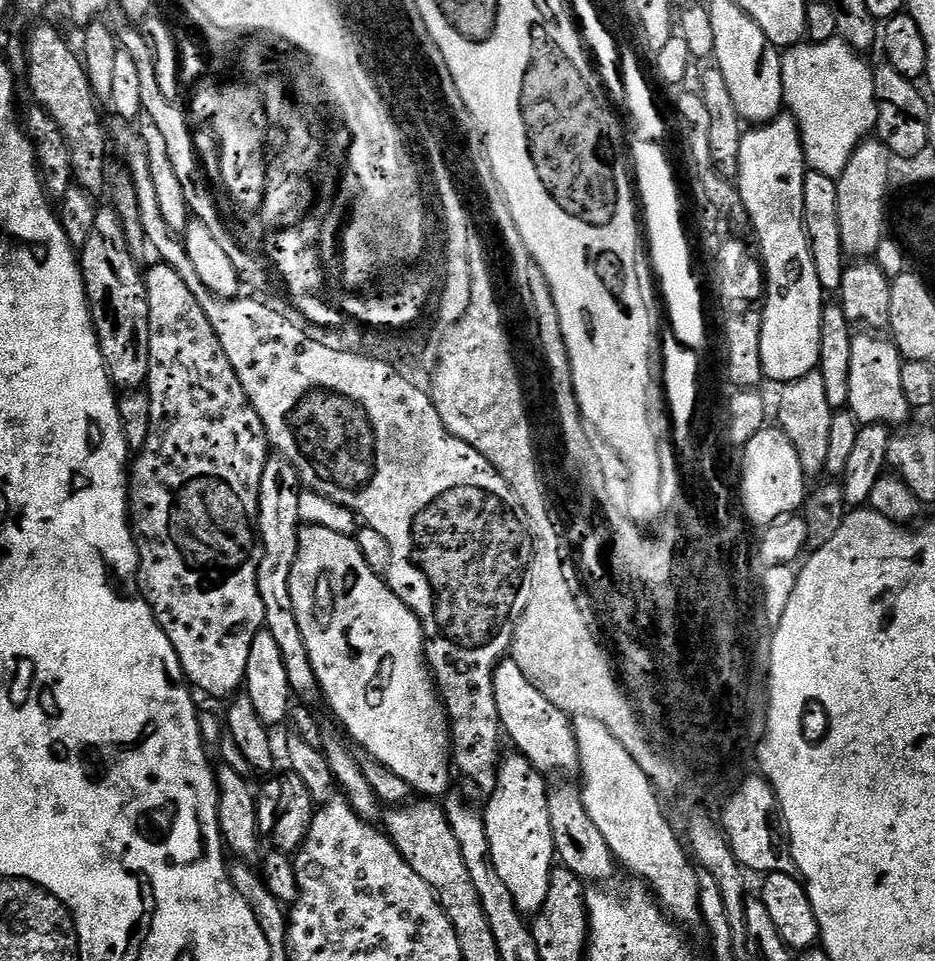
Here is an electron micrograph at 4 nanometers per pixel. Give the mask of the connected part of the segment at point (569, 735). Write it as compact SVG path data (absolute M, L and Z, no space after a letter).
M511 658L501 660L494 670L494 698L498 702L500 726L505 737L512 739L512 744L519 755L532 763L537 770L545 774L551 772L580 771L578 746L573 732L573 721L567 712L558 710L550 698L538 694L526 674Z

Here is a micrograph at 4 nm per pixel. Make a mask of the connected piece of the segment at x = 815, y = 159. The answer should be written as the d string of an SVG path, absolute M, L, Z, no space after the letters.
M842 38L824 41L821 44L801 42L781 55L782 86L784 103L796 125L800 127L800 141L804 147L804 162L811 171L838 177L846 170L846 162L856 153L856 148L865 138L876 131L876 78L873 69L863 55L857 53Z

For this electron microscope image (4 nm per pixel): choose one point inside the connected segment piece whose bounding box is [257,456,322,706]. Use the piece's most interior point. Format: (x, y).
(278, 524)

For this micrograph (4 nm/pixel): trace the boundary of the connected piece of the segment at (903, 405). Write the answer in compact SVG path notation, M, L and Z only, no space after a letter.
M856 334L852 337L852 345L850 346L850 394L848 395L848 403L846 405L847 411L852 412L856 415L857 420L860 421L861 425L866 424L887 424L889 426L895 426L895 424L903 425L907 418L908 412L910 413L910 405L906 394L902 390L902 357L900 351L897 350L895 343L891 339L885 338L883 340L883 335L880 334Z

